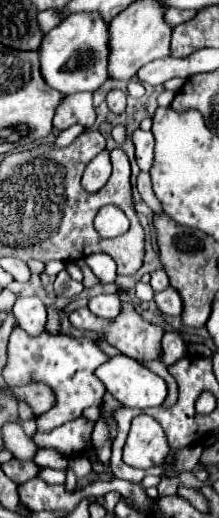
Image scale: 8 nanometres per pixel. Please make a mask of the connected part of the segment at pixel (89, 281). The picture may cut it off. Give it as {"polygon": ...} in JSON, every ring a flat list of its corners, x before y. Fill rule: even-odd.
{"polygon":[[76,261,80,267,82,267,82,273,84,273,84,279,82,279,82,283,84,283,84,287,86,289,92,289,92,287,96,287,96,285,100,285,102,281,90,271,90,267,84,263,84,261]]}

